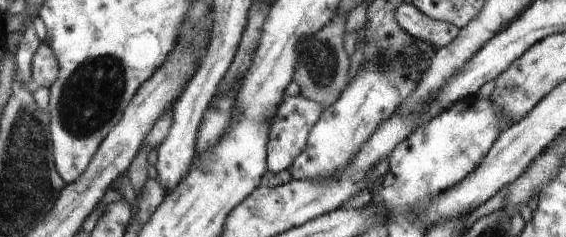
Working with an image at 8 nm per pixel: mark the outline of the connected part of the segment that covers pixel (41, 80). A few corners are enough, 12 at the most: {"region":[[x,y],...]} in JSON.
{"region":[[42,41],[31,61],[34,87],[57,81],[60,63]]}

